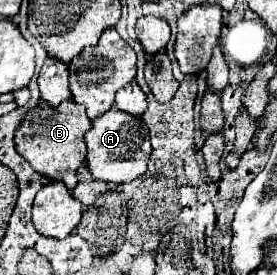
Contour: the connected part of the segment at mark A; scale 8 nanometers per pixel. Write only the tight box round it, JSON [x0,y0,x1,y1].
[84,106,152,184]

